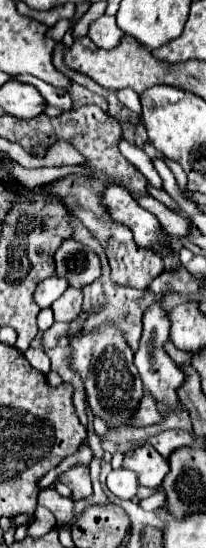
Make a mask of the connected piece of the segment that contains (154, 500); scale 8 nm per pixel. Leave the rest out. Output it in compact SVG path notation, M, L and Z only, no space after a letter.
M163 490L156 491L150 497L140 501L141 507L146 511L155 511L166 503L166 495Z

